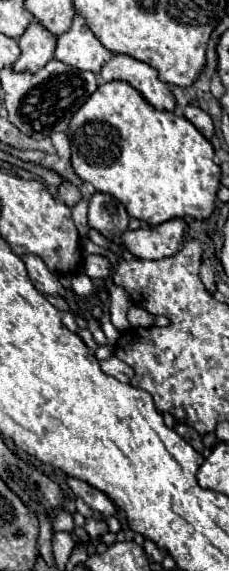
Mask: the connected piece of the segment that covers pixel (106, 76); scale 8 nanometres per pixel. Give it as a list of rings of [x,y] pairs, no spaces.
[[[115,53],[101,69],[101,79],[105,83],[121,79],[127,81],[129,85],[133,85],[145,99],[147,103],[151,103],[155,109],[165,109],[165,111],[173,111],[175,109],[175,97],[169,91],[167,83],[159,81],[159,75],[155,73],[155,69],[143,61],[137,61],[133,57]]]

